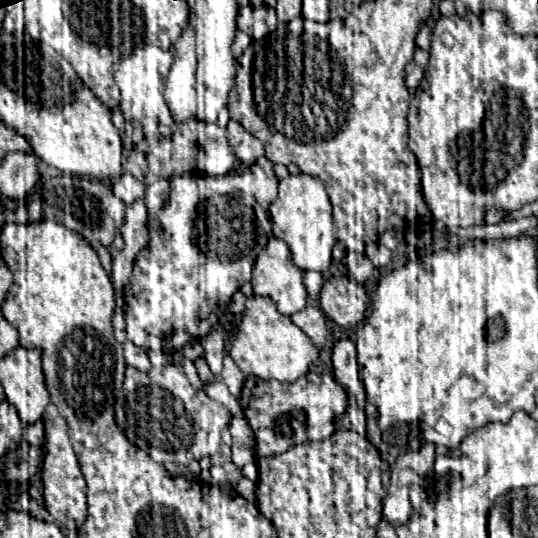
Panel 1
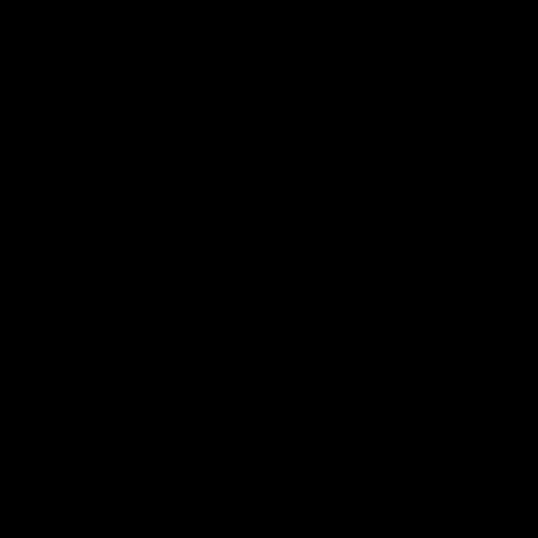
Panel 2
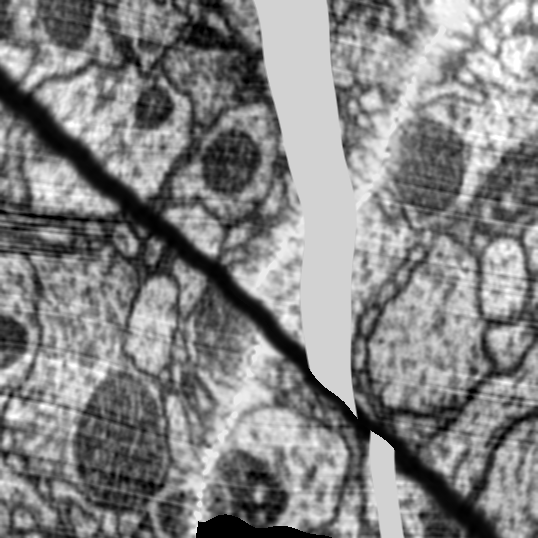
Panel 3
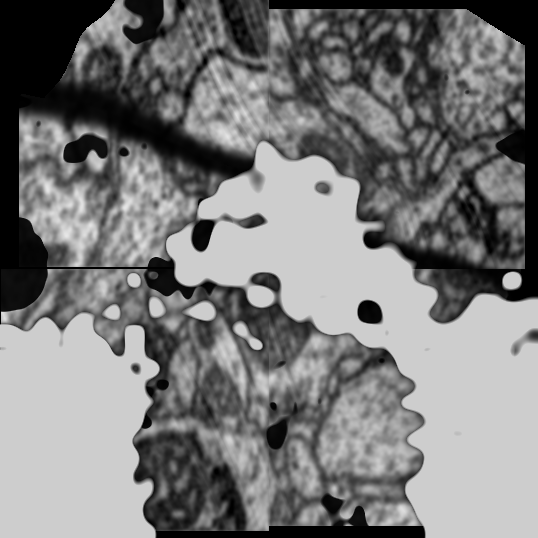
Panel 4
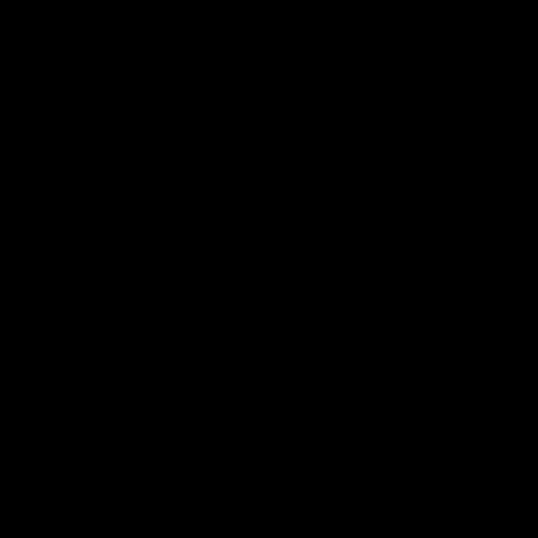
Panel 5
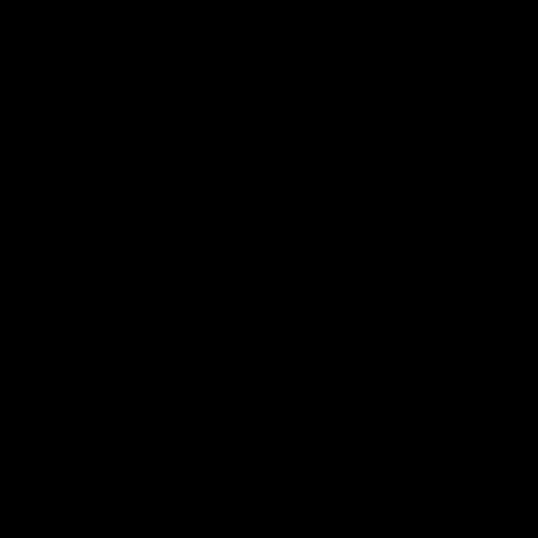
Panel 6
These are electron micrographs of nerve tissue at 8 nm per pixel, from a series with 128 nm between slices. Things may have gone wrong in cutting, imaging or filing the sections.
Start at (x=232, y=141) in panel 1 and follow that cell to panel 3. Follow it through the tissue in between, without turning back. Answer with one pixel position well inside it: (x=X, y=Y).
(x=179, y=429)

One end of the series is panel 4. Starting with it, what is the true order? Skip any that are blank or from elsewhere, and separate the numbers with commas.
4, 3, 1

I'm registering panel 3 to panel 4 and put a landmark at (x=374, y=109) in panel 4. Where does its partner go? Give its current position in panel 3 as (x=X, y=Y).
(x=196, y=20)

